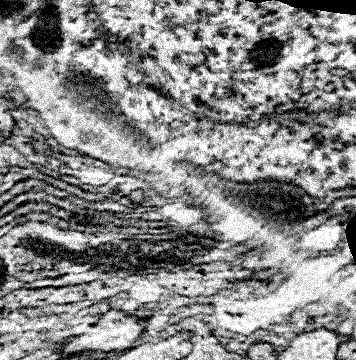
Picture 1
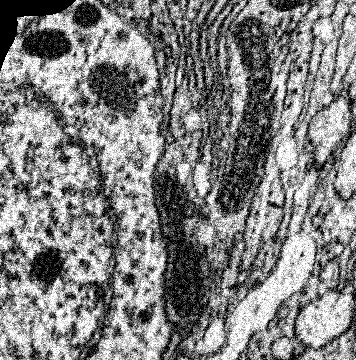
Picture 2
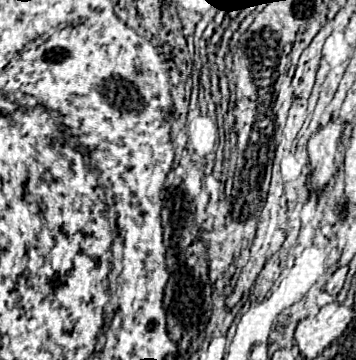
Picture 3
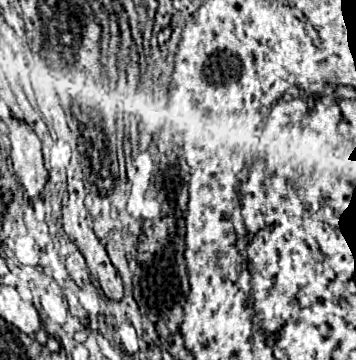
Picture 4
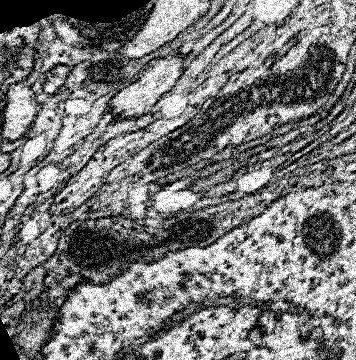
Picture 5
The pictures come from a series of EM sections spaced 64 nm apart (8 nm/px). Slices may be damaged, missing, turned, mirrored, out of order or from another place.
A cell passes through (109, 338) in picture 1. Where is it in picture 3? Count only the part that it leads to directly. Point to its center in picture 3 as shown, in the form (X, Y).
(321, 149)

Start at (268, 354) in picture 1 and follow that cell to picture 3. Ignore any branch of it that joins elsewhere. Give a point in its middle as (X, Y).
(334, 285)

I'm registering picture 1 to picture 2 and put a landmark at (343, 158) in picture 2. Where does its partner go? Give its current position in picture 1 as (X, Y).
(150, 344)

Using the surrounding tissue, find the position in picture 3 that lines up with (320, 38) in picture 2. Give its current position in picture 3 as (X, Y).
(331, 55)

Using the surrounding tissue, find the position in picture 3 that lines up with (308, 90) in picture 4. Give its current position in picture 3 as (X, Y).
(7, 104)

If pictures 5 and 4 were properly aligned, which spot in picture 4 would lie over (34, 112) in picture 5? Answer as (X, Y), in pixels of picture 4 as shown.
(17, 291)

